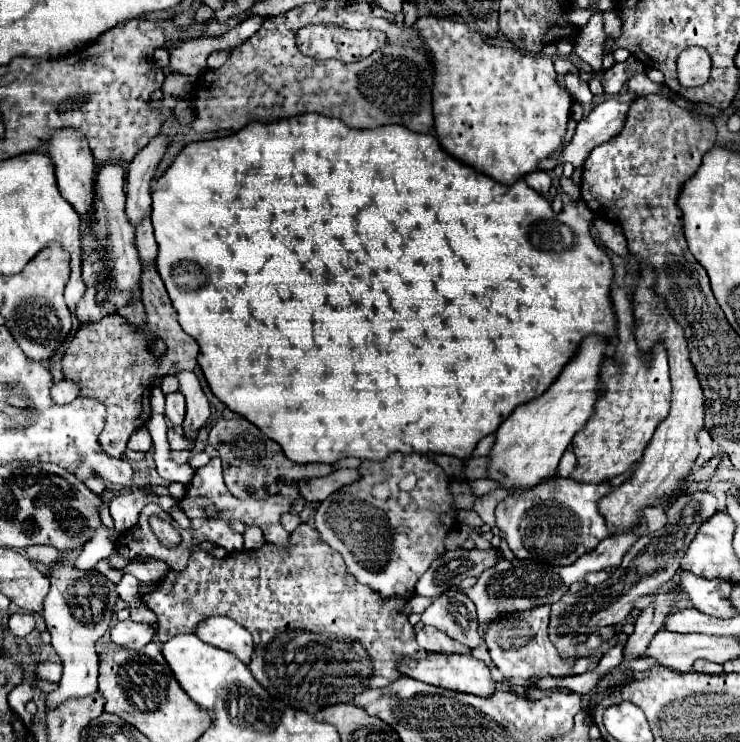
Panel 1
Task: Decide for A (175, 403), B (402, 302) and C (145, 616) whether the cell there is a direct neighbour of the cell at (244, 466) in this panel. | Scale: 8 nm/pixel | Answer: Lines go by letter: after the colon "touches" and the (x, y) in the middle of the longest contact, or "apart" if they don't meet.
A: apart
B: touches (279, 444)
C: apart

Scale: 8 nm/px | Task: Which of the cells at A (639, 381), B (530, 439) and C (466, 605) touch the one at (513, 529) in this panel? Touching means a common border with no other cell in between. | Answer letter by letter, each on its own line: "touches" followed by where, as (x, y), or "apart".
A: touches (587, 482)
B: touches (538, 483)
C: apart

